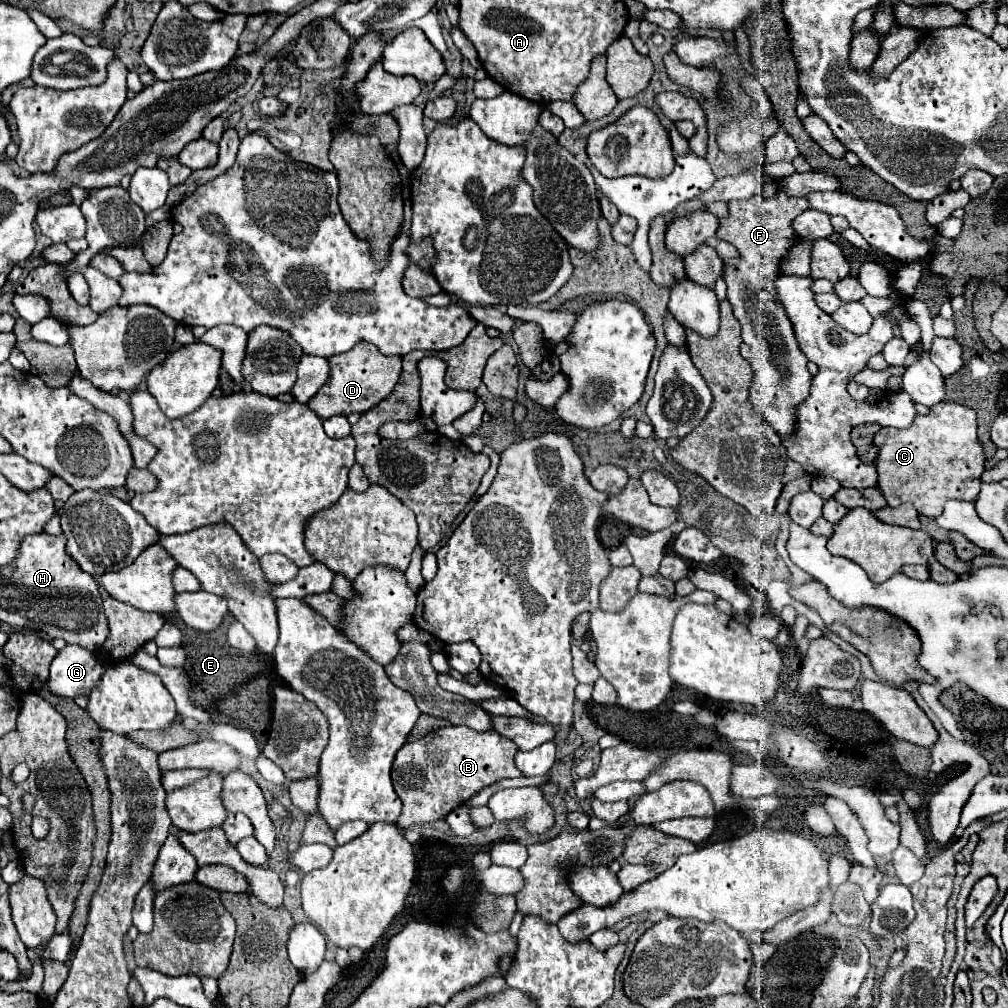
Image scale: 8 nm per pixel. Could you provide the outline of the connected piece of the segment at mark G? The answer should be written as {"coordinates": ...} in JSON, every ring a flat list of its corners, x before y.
{"coordinates":[[65,646,51,664,49,690,57,696,75,698,79,694,89,694,97,686,107,664,81,646]]}

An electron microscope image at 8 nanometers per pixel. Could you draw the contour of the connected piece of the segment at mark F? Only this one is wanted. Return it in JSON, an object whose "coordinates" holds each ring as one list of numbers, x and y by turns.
{"coordinates":[[777,192,773,198,761,198,761,196,751,196,749,200,733,200,729,204,729,216,721,220,719,230,717,230,717,238,723,238,727,242,731,242,741,258,733,264,725,266,725,284,727,284,727,300,733,306,733,314,739,320,741,328,743,328,743,342,747,342,751,346,753,358,751,358,751,366,753,366,753,386,751,386,751,400,755,404,755,408,763,414,763,418,777,430,777,434,783,436,791,436,791,432,795,430,795,408,799,408,799,404,809,396,809,388,811,388,811,374,807,370,807,356,803,356,803,352,799,352,799,344,795,340,791,322,781,306,781,302,775,296,775,288,773,288,773,280,779,272,779,260,789,252,789,248,795,244,797,236,791,228,791,222,795,216,799,216,801,212,805,212,807,206,807,198,789,198,783,192]]}

